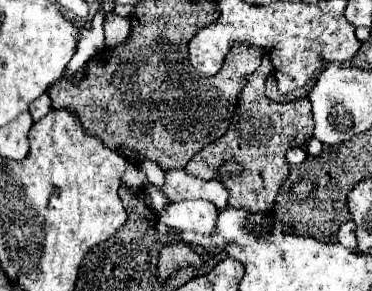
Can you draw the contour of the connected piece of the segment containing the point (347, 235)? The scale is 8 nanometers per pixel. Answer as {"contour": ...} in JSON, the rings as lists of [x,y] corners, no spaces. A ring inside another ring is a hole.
{"contour":[[[346,221],[340,229],[338,229],[338,241],[346,247],[346,249],[354,249],[356,247],[356,237],[354,237],[354,223],[352,221]]]}

